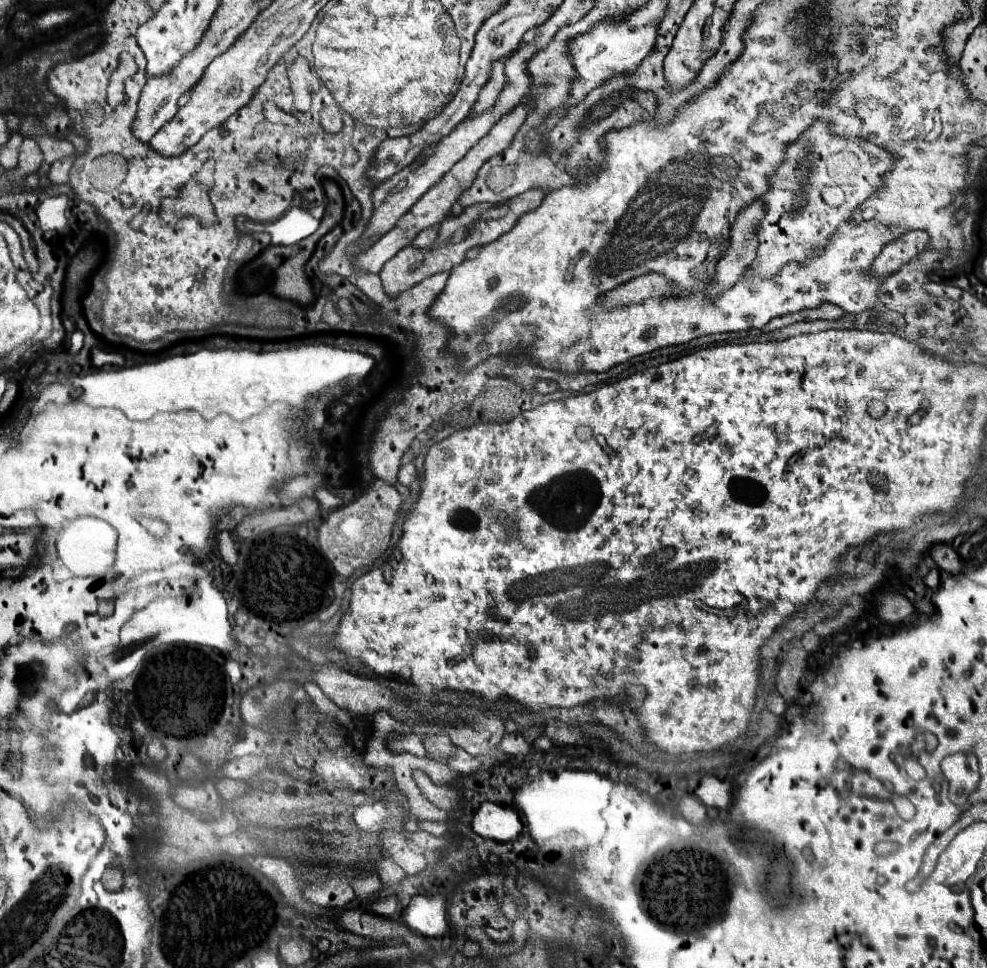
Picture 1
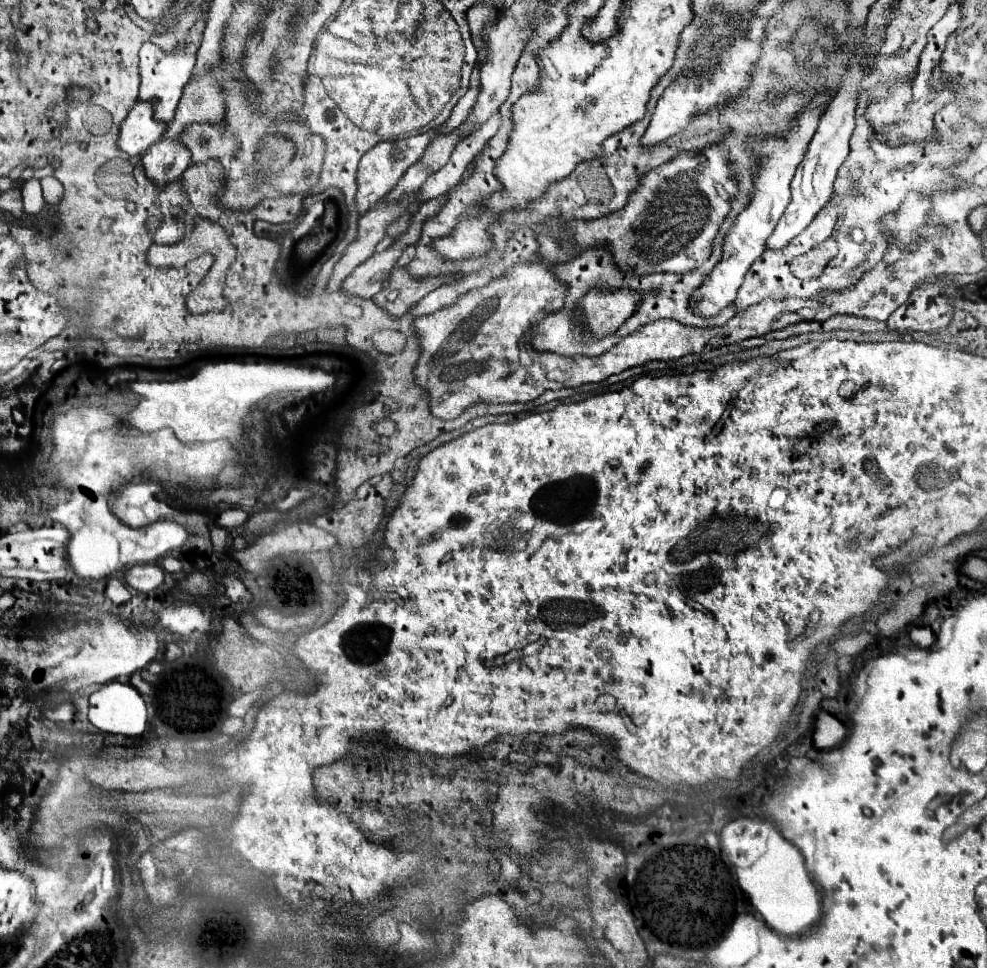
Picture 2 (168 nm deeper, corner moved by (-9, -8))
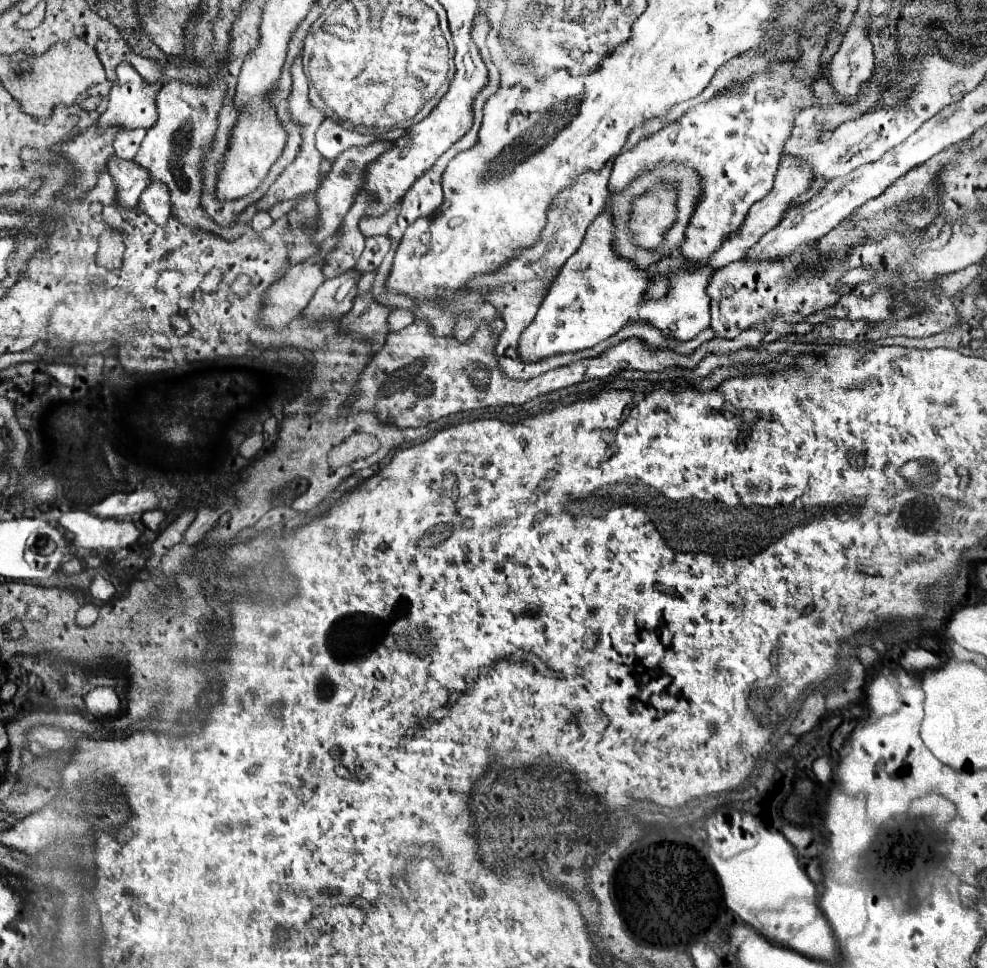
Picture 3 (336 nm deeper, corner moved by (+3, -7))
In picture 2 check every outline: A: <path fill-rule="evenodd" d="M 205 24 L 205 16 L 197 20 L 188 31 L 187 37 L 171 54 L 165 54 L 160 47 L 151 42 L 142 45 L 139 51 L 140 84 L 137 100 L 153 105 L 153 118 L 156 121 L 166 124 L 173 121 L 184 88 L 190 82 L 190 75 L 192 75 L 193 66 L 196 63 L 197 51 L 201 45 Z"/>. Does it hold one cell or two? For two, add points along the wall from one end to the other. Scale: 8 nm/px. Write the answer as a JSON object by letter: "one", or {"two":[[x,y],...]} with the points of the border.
{"A":"one"}

